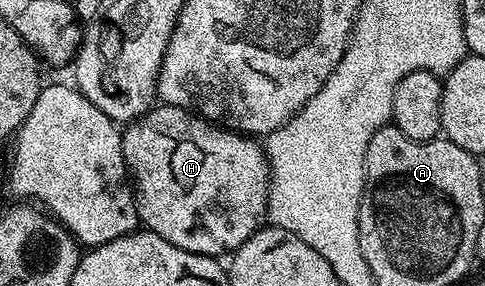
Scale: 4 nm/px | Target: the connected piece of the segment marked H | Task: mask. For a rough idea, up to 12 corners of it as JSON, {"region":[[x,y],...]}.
{"region":[[161,103],[121,146],[148,232],[220,258],[262,228],[260,140]]}

